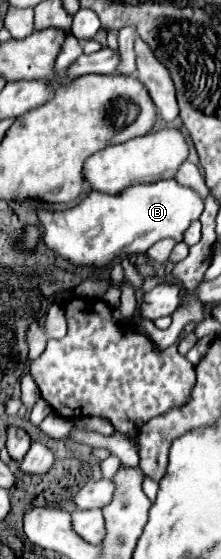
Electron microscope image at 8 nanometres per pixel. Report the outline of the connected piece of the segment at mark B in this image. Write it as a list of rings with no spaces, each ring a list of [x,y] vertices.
[[[174,179],[150,185],[132,185],[116,195],[90,191],[78,205],[64,211],[42,211],[40,229],[44,245],[76,267],[106,269],[120,255],[146,253],[156,241],[172,237],[182,241],[188,225],[200,217],[202,199]]]

